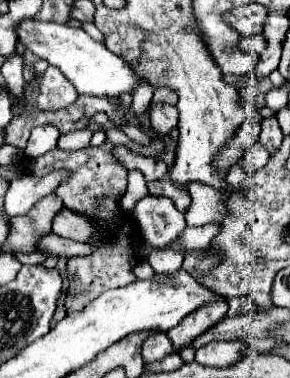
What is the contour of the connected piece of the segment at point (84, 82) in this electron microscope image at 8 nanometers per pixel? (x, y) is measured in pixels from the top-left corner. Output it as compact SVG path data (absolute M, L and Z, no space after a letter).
M25 20L19 26L19 40L37 56L47 60L49 64L57 66L67 80L77 88L79 94L89 96L107 96L107 98L119 98L123 94L133 94L139 84L145 82L121 56L111 54L111 50L105 48L105 44L93 40L87 32L81 28L71 28L69 24L57 24L57 22L39 22L39 20Z

